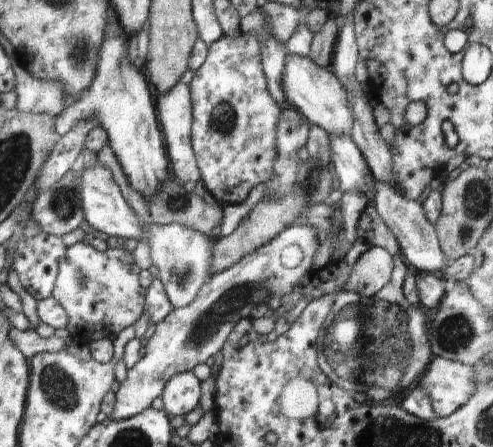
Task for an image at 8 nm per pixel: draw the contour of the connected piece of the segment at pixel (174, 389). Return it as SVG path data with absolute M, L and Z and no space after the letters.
M192 371L173 375L162 392L164 412L171 417L187 415L200 403L201 382Z

